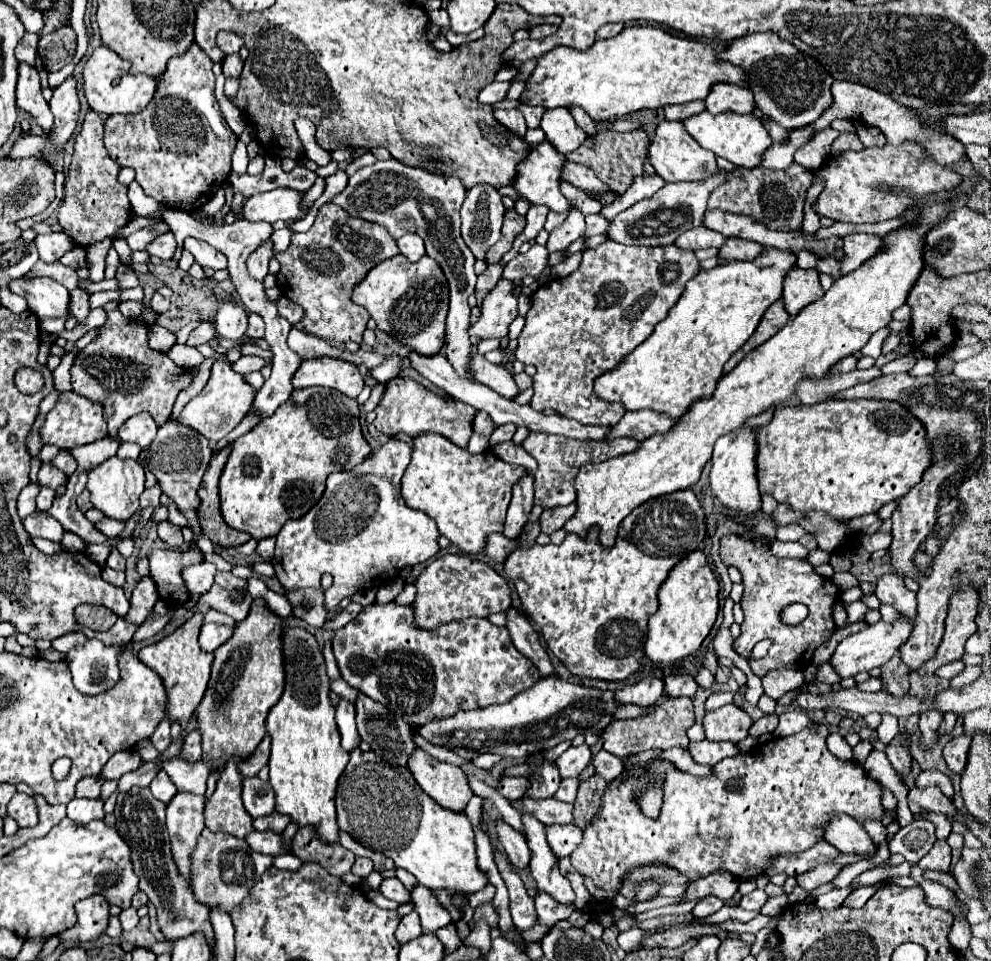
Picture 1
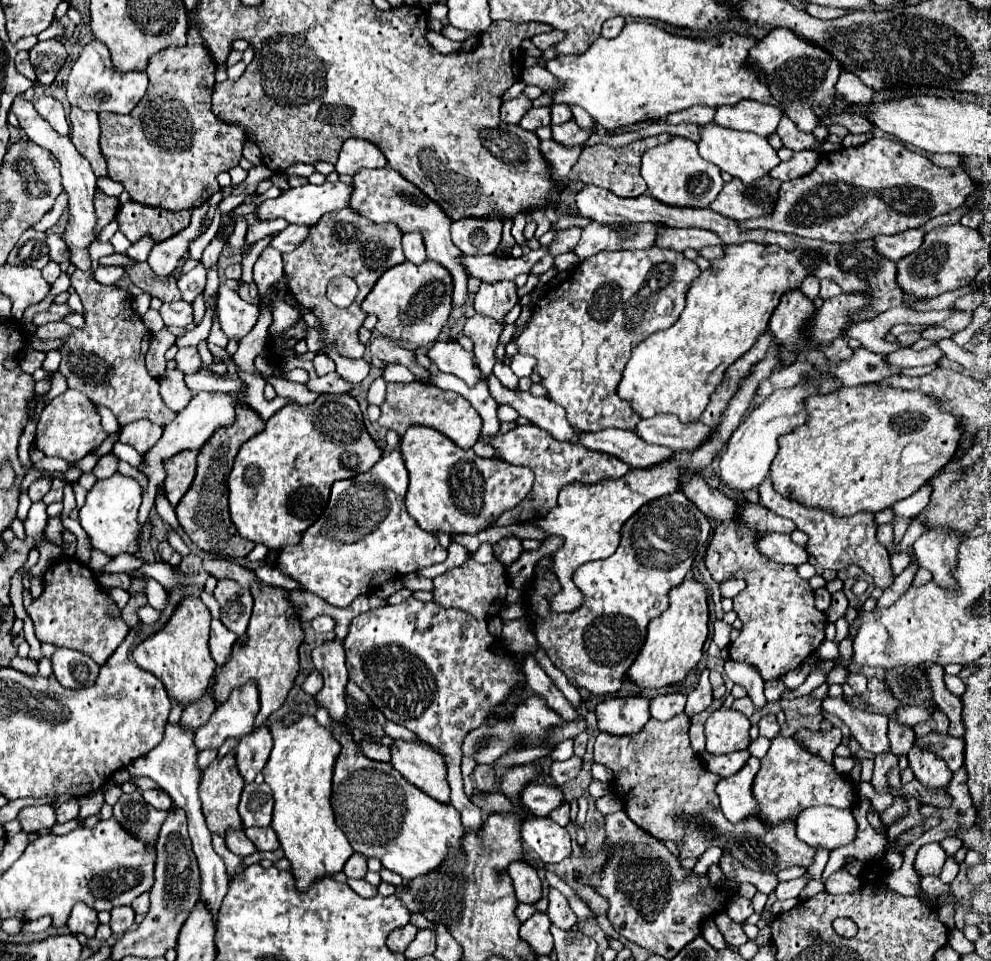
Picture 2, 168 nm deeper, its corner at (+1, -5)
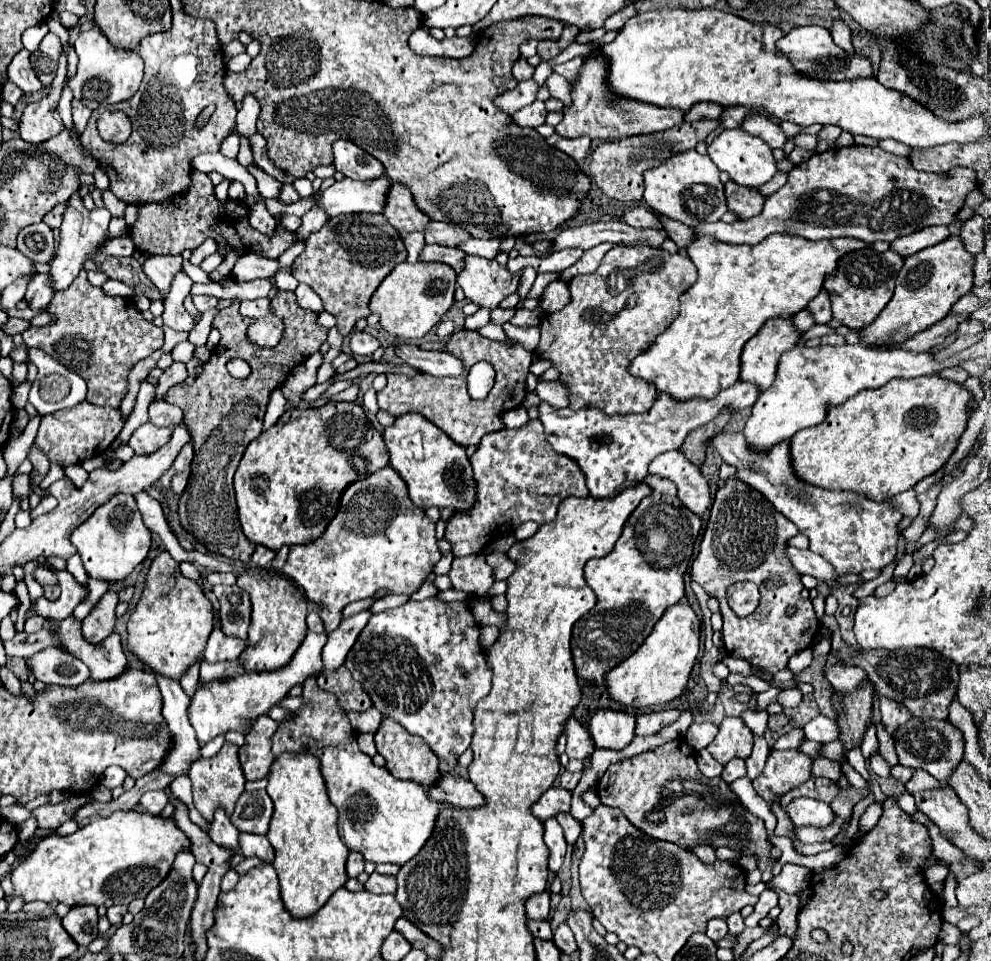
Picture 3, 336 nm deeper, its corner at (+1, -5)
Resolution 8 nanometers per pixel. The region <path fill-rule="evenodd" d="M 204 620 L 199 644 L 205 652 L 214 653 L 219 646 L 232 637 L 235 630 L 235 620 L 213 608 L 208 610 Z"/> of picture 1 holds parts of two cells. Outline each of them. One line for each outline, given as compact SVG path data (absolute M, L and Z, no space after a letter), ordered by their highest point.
M210 608L204 618L205 623L222 623L226 625L235 625L235 620L230 616Z
M203 623L199 636L200 647L205 652L214 653L232 637L234 630L235 625Z

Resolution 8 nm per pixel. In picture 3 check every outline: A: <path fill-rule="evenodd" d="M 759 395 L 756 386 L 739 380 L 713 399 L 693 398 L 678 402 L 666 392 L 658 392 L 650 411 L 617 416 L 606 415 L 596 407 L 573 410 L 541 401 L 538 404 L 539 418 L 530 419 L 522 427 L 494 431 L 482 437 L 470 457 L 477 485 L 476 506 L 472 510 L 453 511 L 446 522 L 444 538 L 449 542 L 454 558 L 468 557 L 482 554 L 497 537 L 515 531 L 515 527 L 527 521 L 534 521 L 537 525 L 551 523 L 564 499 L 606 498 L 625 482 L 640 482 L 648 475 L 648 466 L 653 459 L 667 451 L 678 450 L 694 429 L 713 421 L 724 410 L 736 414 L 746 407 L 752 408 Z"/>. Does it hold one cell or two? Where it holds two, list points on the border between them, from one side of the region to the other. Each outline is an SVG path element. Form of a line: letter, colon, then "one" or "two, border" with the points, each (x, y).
A: two, border (539, 418), (549, 445), (575, 463), (584, 477), (590, 495)

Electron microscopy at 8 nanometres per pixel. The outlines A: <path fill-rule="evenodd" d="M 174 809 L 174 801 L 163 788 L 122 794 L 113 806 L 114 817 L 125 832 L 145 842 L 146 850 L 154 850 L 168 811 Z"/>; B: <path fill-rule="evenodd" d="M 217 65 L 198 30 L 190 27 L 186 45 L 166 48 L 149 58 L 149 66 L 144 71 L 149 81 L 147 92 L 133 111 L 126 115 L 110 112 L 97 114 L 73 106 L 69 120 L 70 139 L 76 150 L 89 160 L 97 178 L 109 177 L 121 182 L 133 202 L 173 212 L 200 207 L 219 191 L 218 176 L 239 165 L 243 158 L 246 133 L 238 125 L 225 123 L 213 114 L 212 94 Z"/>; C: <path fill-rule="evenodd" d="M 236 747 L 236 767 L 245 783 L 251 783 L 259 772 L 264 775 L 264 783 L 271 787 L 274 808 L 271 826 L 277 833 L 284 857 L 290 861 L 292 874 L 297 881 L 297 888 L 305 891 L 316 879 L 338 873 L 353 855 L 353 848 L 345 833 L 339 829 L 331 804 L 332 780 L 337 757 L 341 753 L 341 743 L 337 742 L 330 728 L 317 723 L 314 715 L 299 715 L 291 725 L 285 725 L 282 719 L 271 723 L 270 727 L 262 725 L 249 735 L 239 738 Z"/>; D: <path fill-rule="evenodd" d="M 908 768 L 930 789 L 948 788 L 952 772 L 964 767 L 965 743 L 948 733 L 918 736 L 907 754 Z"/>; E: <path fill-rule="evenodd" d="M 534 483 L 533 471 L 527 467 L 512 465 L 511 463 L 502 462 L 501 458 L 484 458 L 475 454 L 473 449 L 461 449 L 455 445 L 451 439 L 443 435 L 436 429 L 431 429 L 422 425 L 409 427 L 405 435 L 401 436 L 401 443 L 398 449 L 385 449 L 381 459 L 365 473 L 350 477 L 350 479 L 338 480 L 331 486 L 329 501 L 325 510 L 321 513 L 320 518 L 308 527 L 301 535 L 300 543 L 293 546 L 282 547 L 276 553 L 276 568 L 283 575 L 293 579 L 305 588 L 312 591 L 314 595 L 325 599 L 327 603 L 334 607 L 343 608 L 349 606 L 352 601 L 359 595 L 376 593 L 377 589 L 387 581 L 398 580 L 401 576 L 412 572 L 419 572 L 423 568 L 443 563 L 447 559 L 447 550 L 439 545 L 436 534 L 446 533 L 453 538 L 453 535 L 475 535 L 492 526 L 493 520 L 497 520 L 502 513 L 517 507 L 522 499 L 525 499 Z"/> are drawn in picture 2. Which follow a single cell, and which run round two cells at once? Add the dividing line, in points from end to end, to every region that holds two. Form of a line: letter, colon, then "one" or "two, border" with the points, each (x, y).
A: two, border (142, 792), (143, 798), (150, 805), (167, 812)
B: two, border (98, 114), (98, 123), (100, 125), (98, 144), (100, 153), (106, 163), (108, 176)
C: two, border (268, 727), (273, 744), (268, 758), (262, 767), (262, 771)
D: two, border (915, 745), (925, 745), (931, 749), (952, 771)
E: two, border (397, 450), (408, 472), (404, 507), (424, 530), (435, 534)

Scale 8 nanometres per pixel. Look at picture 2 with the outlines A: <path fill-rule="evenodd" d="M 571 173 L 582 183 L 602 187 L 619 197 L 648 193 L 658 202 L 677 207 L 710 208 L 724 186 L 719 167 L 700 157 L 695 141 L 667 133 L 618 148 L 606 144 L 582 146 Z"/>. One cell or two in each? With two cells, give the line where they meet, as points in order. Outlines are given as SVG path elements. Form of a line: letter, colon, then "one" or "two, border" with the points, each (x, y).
A: two, border (671, 135), (669, 140), (652, 146), (641, 155), (640, 174), (645, 182), (647, 192)

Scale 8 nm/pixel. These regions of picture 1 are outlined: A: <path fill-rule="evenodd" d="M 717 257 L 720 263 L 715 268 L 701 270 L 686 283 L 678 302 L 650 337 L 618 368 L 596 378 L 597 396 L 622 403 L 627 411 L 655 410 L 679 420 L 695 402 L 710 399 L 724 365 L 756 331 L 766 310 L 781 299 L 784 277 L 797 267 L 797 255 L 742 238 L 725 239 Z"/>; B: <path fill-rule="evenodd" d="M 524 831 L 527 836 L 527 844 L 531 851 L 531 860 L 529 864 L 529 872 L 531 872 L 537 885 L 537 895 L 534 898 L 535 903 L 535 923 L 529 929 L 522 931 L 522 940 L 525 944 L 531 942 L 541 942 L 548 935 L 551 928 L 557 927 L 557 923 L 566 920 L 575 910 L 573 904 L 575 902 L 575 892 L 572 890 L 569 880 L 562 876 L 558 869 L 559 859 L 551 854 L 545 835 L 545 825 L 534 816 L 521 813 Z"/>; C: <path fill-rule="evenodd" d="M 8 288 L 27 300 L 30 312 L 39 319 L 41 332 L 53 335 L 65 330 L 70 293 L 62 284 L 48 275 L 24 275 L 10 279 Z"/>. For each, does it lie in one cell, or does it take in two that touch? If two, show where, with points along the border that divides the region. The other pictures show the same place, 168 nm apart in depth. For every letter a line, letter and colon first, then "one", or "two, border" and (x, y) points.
A: two, border (763, 247), (751, 259), (720, 262)
B: two, border (537, 891), (547, 893), (560, 904), (572, 906)
C: two, border (66, 319), (64, 317), (44, 317), (39, 320)

